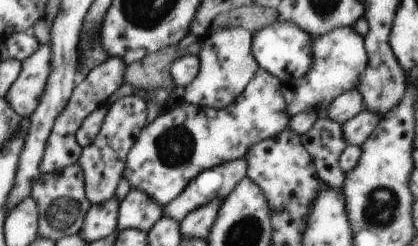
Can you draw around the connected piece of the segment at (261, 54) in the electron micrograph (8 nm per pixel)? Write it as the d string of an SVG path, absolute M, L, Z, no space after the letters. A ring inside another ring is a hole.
M275 21L261 29L253 37L252 51L260 68L280 78L287 86L294 80L303 78L311 70L313 62L312 37L295 24Z

